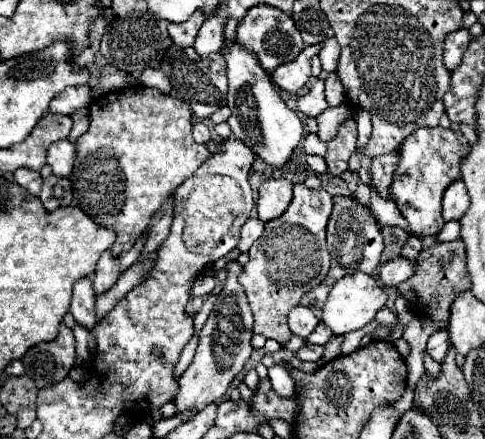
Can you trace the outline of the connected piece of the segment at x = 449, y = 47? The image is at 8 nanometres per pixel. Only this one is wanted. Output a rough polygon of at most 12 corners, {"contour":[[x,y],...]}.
{"contour":[[467,29],[449,33],[443,43],[443,63],[459,65],[467,47]]}

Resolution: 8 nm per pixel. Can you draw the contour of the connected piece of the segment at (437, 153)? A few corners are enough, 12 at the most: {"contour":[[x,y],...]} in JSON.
{"contour":[[421,127],[401,145],[391,193],[413,235],[445,225],[461,131]]}

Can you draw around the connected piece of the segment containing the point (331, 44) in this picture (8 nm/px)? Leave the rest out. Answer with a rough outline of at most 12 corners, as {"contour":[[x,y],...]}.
{"contour":[[325,39],[319,53],[323,71],[337,71],[341,47]]}

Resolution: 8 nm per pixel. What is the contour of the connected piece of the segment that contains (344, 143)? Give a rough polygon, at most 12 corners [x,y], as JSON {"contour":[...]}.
{"contour":[[355,119],[341,123],[327,141],[327,169],[343,175],[355,151]]}

